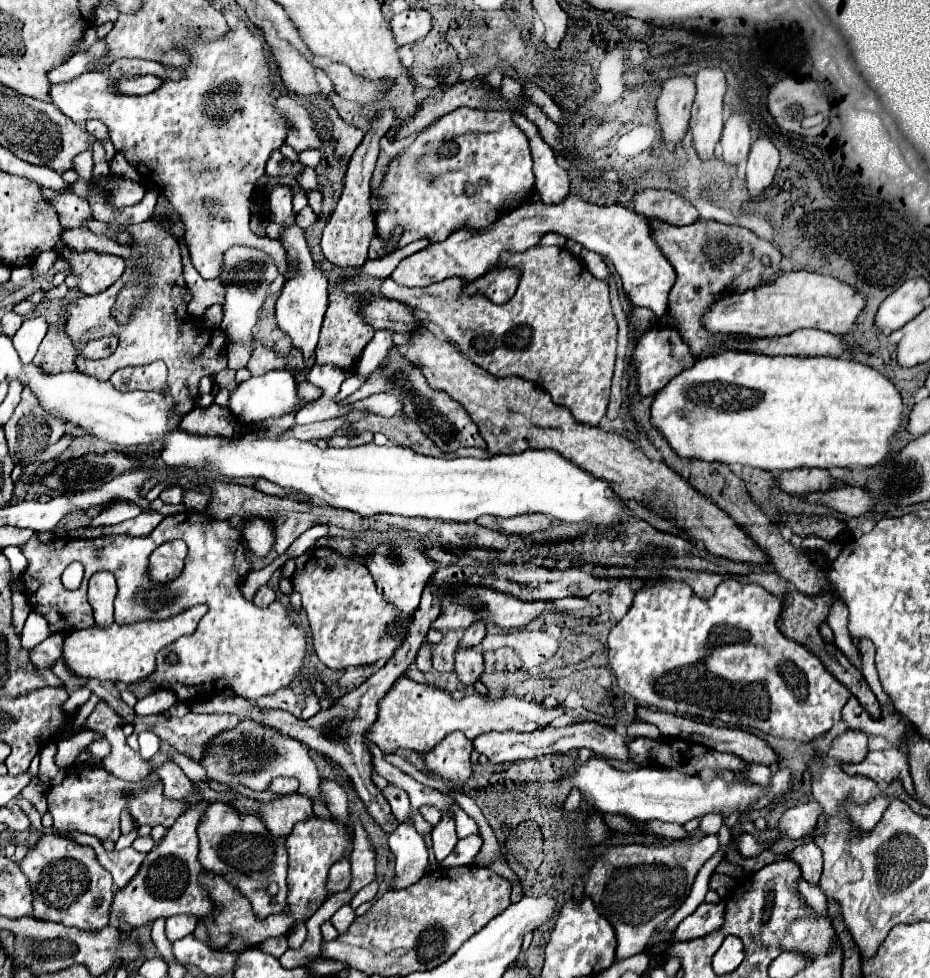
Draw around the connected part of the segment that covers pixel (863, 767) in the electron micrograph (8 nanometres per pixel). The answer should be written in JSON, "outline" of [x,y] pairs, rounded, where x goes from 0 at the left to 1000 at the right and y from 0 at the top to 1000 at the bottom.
{"outline":[[[953,766],[953,768],[938,768],[933,776],[923,782],[908,782],[908,788],[916,788],[923,792],[933,792],[942,801],[957,801],[968,792],[974,797],[978,792],[976,786],[976,770],[972,766]]]}

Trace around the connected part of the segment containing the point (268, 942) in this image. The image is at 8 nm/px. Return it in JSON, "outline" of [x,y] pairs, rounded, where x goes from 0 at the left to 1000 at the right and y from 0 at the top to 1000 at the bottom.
{"outline":[[[301,956],[301,958],[284,960],[280,966],[275,966],[275,970],[280,970],[282,974],[288,974],[288,976],[301,979],[301,976],[310,970],[310,956]]]}

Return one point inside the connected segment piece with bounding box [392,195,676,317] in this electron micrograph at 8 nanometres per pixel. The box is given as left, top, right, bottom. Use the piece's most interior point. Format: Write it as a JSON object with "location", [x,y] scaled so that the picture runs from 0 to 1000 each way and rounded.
{"location":[667,239]}

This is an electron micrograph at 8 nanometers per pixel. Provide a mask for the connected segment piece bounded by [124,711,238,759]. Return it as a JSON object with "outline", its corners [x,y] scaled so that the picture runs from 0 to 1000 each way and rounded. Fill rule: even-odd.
{"outline":[[[140,727],[133,735],[135,735],[138,739],[142,739],[142,743],[144,743],[146,749],[163,747],[163,749],[168,749],[172,756],[176,756],[176,758],[181,758],[185,764],[189,764],[194,770],[198,770],[198,772],[204,770],[204,774],[209,774],[209,776],[215,774],[217,766],[219,766],[222,760],[228,756],[228,752],[232,752],[232,749],[239,747],[239,745],[249,745],[249,743],[256,739],[256,735],[254,735],[252,731],[243,731],[243,729],[239,729],[239,731],[219,731],[219,729],[209,730],[202,728],[198,733],[176,735],[176,733],[172,733],[172,731],[155,731],[155,733],[148,733],[144,727]]]}

